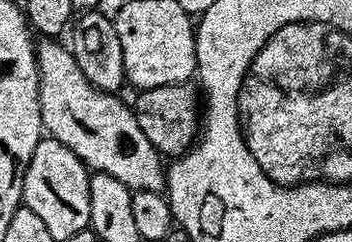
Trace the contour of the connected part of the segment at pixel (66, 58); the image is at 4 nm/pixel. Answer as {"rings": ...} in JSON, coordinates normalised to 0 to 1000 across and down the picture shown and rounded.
{"rings":[[[119,165],[102,190],[108,256],[108,409],[114,413],[114,479],[128,550],[139,566],[170,579],[182,612],[193,612],[259,707],[307,727],[330,727],[341,760],[361,769],[372,793],[384,785],[457,789],[472,764],[472,702],[463,640],[423,591],[406,533],[386,504],[386,479],[366,434],[335,409],[338,393],[273,368],[239,314],[227,264],[216,264],[207,219],[173,190],[165,165]]]}

